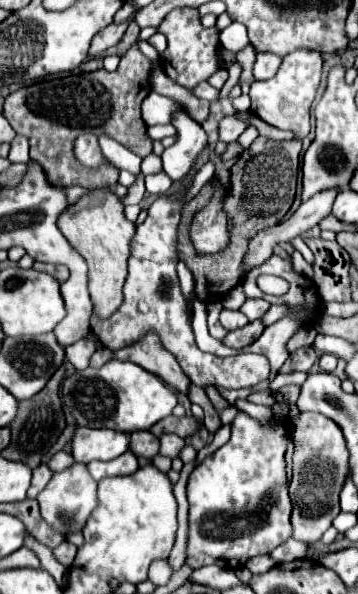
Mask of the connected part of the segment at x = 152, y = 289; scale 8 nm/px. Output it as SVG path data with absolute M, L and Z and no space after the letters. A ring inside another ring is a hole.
M206 144L204 150L196 156L190 172L182 178L180 188L172 194L160 196L148 208L148 218L144 220L144 224L138 226L136 236L132 240L128 278L124 284L124 304L118 308L118 312L114 312L114 316L110 316L110 320L98 320L96 316L92 316L90 328L106 348L124 348L130 346L134 340L138 340L152 326L156 328L162 344L176 356L180 368L196 386L210 384L210 386L224 386L224 388L250 388L262 380L268 380L270 364L266 356L239 352L235 358L216 358L212 354L198 350L190 328L190 314L186 310L186 300L180 292L180 282L176 274L176 264L180 260L178 246L176 246L178 224L182 218L182 208L186 206L186 202L180 202L180 198L192 186L192 180L200 172L200 168L210 160L210 154L212 150Z

